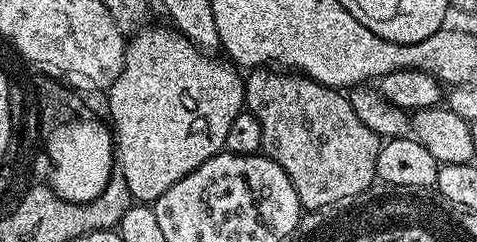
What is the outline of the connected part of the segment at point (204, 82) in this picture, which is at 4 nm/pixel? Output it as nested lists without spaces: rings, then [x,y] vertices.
[[[146,25],[128,39],[123,68],[119,72],[119,76],[109,85],[107,91],[111,104],[111,116],[108,121],[111,123],[112,136],[115,139],[115,162],[123,180],[127,180],[127,188],[131,188],[131,196],[141,204],[152,204],[159,196],[163,196],[163,192],[167,192],[171,188],[171,184],[179,184],[179,180],[183,180],[183,176],[195,172],[195,168],[199,168],[204,162],[211,160],[211,156],[222,153],[225,150],[225,141],[231,120],[235,120],[235,116],[239,116],[239,112],[245,104],[245,84],[242,75],[240,73],[237,75],[238,71],[228,61],[220,62],[220,57],[205,53],[187,36],[174,29],[172,25],[153,25]]]

